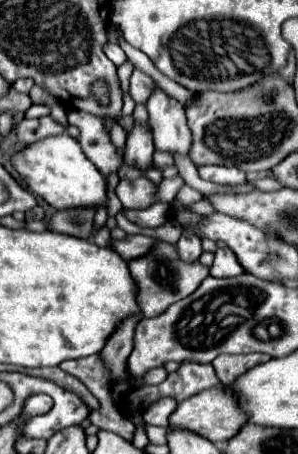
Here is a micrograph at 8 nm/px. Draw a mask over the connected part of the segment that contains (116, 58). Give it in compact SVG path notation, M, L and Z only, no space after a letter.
M108 43L108 45L104 47L104 53L106 53L106 57L108 57L116 67L120 67L122 63L126 63L126 61L128 61L128 57L124 55L124 51L122 51L118 45Z

